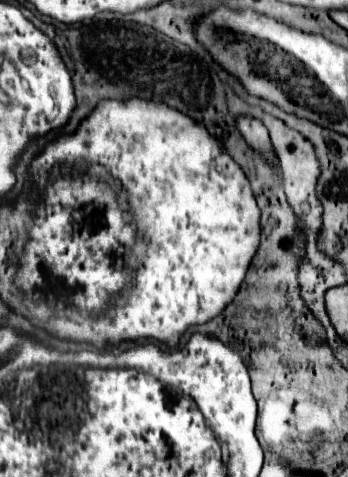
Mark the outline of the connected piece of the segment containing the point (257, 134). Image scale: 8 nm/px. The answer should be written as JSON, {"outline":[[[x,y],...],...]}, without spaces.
{"outline":[[[240,116],[240,118],[236,118],[236,124],[238,124],[240,134],[248,140],[248,144],[250,144],[252,148],[256,148],[258,152],[266,154],[274,164],[278,164],[278,158],[274,156],[272,146],[270,146],[268,130],[266,130],[266,126],[264,126],[260,120],[256,120],[256,118],[252,118],[252,116],[250,116],[250,118]]]}

